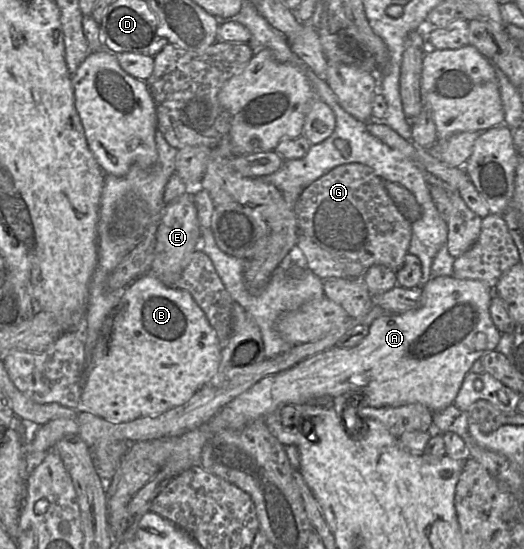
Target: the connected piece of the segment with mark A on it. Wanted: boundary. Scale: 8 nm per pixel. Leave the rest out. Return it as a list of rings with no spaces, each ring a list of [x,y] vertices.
[[[452,276],[431,278],[422,286],[421,301],[417,308],[403,313],[388,314],[374,320],[363,341],[353,348],[334,346],[308,357],[294,366],[268,375],[245,392],[223,406],[209,421],[180,436],[147,440],[155,444],[153,461],[162,468],[169,468],[176,474],[201,465],[202,450],[206,442],[223,429],[240,430],[257,419],[263,419],[280,406],[286,404],[307,404],[317,399],[335,398],[347,393],[347,398],[356,398],[362,407],[398,407],[420,403],[432,412],[452,404],[473,363],[485,353],[496,350],[501,332],[494,325],[489,307],[494,289],[479,280],[458,279]]]

